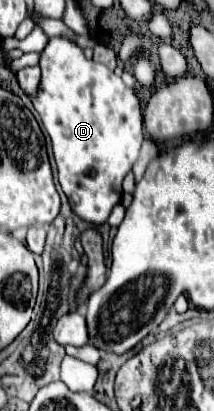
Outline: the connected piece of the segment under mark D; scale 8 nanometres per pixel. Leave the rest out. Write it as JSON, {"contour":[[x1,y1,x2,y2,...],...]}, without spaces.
{"contour":[[54,37,42,51,40,59,42,79,34,97,30,97,34,109,38,111,44,129,52,139,52,151,58,167,58,181,66,193,74,215,84,219,90,225,106,223,112,207,122,199,122,181,138,159,140,145,144,141,142,129,142,107,140,99,132,89,128,89,122,79,102,63,86,59,82,49,64,39]]}

